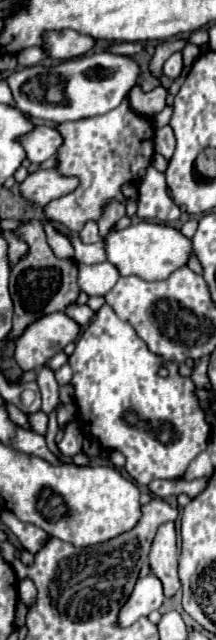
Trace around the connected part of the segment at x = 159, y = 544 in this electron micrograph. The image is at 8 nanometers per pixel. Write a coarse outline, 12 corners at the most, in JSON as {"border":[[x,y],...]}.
{"border":[[174,522],[158,528],[150,570],[166,598],[182,588]]}

